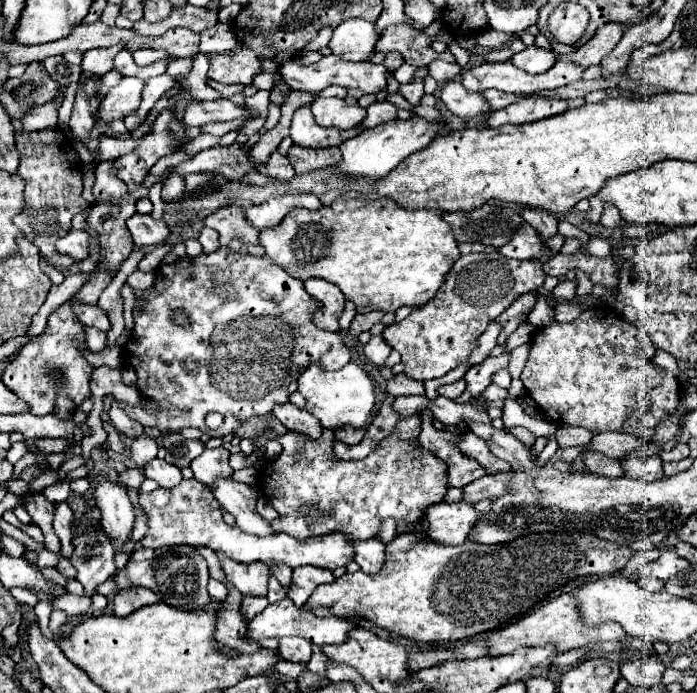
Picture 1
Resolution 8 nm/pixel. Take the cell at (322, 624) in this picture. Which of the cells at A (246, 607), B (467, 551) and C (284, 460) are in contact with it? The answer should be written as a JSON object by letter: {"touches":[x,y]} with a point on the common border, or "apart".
{"A":{"touches":[258,613]},"B":{"touches":[343,617]},"C":"apart"}

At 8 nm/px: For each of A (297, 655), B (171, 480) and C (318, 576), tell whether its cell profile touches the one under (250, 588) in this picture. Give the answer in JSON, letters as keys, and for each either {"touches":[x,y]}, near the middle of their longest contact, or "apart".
{"A":"apart","B":"apart","C":"apart"}

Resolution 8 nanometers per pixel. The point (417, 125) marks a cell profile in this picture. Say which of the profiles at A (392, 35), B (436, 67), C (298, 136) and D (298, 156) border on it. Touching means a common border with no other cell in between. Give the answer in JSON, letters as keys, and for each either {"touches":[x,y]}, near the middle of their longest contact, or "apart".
{"A":"apart","B":"apart","C":{"touches":[350,137]},"D":{"touches":[340,156]}}

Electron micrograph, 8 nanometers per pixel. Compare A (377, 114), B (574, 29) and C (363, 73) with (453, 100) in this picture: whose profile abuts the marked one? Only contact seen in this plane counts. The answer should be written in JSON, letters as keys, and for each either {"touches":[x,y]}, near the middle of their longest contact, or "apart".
{"A":"apart","B":"apart","C":"apart"}

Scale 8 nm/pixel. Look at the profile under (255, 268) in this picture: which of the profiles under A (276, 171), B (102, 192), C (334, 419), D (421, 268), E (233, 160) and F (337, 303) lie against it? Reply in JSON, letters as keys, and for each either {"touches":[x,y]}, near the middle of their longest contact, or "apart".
{"A":"apart","B":"apart","C":{"touches":[321,369]},"D":{"touches":[297,277]},"E":"apart","F":{"touches":[314,311]}}

